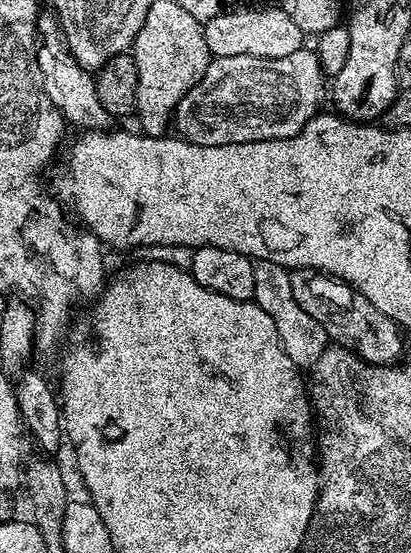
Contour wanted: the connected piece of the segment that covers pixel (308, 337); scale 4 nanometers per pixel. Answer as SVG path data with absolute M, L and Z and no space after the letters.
M261 259L253 262L254 269L254 301L274 320L274 325L278 329L278 337L286 349L286 357L294 361L294 365L301 369L310 369L322 357L322 353L330 345L330 340L326 329L294 301L294 293L290 290L290 271L282 265L274 265L274 261L262 261Z

